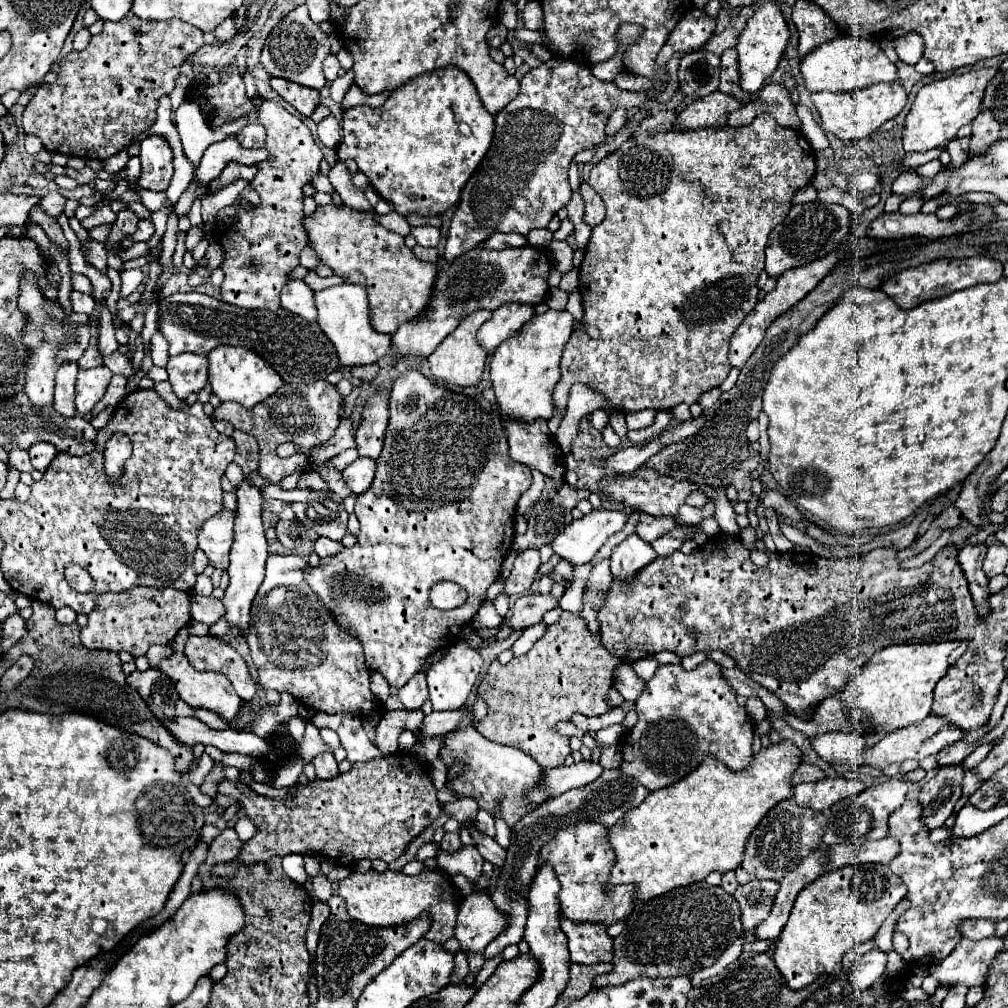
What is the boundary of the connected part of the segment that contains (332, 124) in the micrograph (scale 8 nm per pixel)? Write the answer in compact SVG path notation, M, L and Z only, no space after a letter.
M329 114L327 118L323 118L319 122L317 136L329 148L333 148L333 146L339 144L339 140L341 140L341 128L339 128L339 122L337 122L337 118L333 114Z

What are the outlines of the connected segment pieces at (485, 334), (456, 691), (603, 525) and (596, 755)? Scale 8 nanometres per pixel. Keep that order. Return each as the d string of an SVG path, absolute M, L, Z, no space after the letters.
M505 304L503 308L497 308L491 318L479 328L477 342L483 344L483 350L487 354L493 354L493 350L501 342L521 330L521 326L533 316L533 312L533 308L523 308L523 304Z
M459 640L457 644L453 644L447 652L445 658L441 658L439 662L435 662L429 670L427 670L427 684L429 684L429 700L433 702L433 710L459 710L473 686L475 686L475 680L479 676L479 670L483 666L483 660L479 656L477 650L473 648L467 648L467 644L463 644L463 640Z
M593 510L565 526L559 538L551 542L551 548L573 566L585 564L597 554L609 536L623 530L625 522L627 512L623 510Z
M615 724L615 726L611 726L611 728L599 730L599 732L595 734L597 746L593 748L593 756L591 756L591 760L597 762L597 760L601 758L601 750L607 748L607 746L611 746L611 744L615 744L615 742L619 742L621 736L623 736L623 728L621 728L621 724Z

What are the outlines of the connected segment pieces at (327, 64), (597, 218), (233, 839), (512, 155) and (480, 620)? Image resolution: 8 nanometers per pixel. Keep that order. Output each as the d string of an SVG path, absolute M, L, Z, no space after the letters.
M329 54L329 56L325 58L325 62L323 62L323 72L325 72L325 78L327 78L329 82L331 82L331 80L335 80L335 78L337 78L339 68L341 68L339 60L337 60L333 54Z
M581 182L581 196L585 200L585 216L583 220L589 224L589 226L595 226L603 220L605 216L605 204L603 200L597 196L597 192L591 188L589 182Z
M225 828L209 846L209 854L207 854L207 860L199 866L199 878L203 882L203 890L211 890L211 888L217 888L219 884L215 884L209 876L211 876L211 866L217 864L217 862L229 862L229 860L235 860L239 850L241 850L243 842L239 840L237 832L233 828Z
M551 58L541 66L529 70L521 78L519 96L513 98L495 116L493 144L461 192L459 208L455 210L449 226L445 246L447 260L453 260L455 256L475 248L479 242L487 240L495 232L517 232L525 236L533 228L547 228L557 210L567 206L567 202L571 200L571 188L567 180L571 158L581 150L605 144L605 122L613 110L639 106L645 100L653 100L663 92L663 82L653 78L651 84L651 92L625 92L613 82L603 82L595 78L587 66L561 58Z
M485 600L479 608L479 612L471 620L473 628L477 628L477 630L481 630L481 628L499 628L501 622L503 622L503 618L497 614L491 600Z

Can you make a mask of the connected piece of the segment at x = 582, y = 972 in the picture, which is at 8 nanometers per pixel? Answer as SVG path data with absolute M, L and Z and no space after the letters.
M571 964L571 970L569 970L569 984L566 989L569 994L569 1001L578 1000L583 998L591 988L591 980L599 974L605 974L605 972L611 972L613 964L593 964L593 966L581 966L581 964Z

